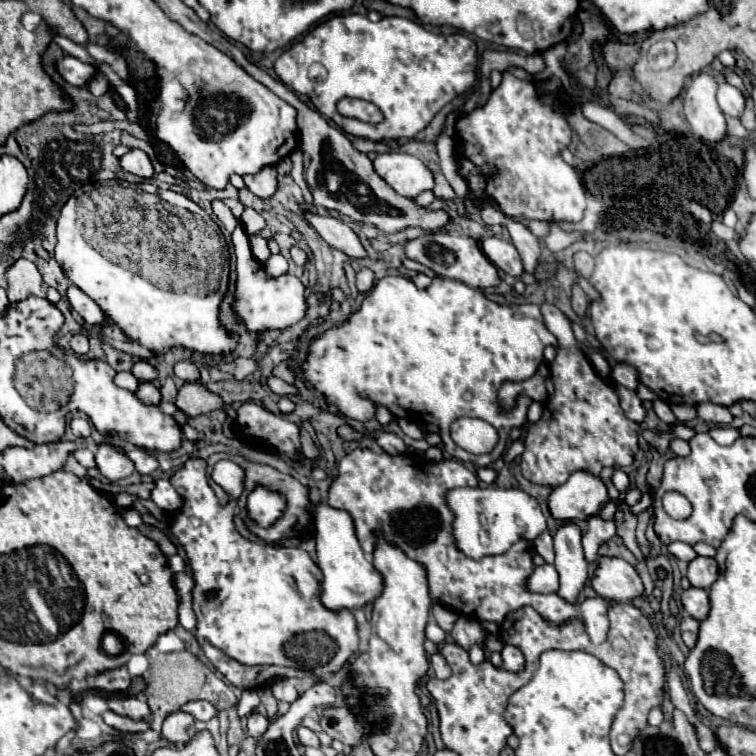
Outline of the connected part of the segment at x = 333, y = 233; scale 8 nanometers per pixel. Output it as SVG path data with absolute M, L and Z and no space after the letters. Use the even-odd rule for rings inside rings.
M311 214L309 222L331 248L341 250L351 258L365 258L367 256L367 250L363 248L359 236L343 220L337 220L337 218L331 218L331 216Z

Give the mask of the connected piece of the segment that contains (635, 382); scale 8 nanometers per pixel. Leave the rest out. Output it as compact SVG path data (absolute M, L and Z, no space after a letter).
M617 362L611 370L611 378L615 380L615 384L625 386L627 390L635 390L639 386L639 372L635 370L635 366L627 366L627 362Z

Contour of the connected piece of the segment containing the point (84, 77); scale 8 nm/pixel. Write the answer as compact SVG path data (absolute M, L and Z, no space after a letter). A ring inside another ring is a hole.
M63 54L63 58L57 60L55 66L57 66L57 72L61 74L61 78L67 84L75 84L79 88L87 86L89 80L97 74L97 68L93 64L85 64L71 54Z

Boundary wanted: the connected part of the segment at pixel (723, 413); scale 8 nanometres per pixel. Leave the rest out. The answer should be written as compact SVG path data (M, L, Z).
M711 402L697 404L697 416L705 422L715 422L715 424L729 424L733 420L733 416L725 406L711 404Z

